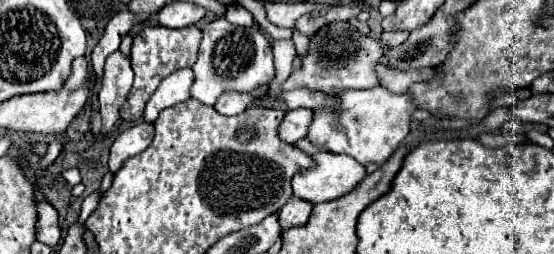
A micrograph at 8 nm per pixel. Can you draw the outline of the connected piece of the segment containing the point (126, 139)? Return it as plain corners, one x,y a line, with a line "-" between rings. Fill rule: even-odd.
138,123
124,133
116,137
116,141
110,147
110,171
116,173
122,163
138,153
142,153
154,139
154,125
150,123

